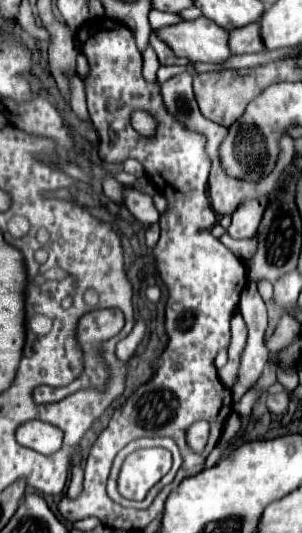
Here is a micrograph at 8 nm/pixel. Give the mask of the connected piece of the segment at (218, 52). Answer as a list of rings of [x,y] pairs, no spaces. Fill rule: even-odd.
[[[205,16],[161,28],[159,36],[177,56],[191,62],[223,64],[233,56],[229,48],[229,32]]]

